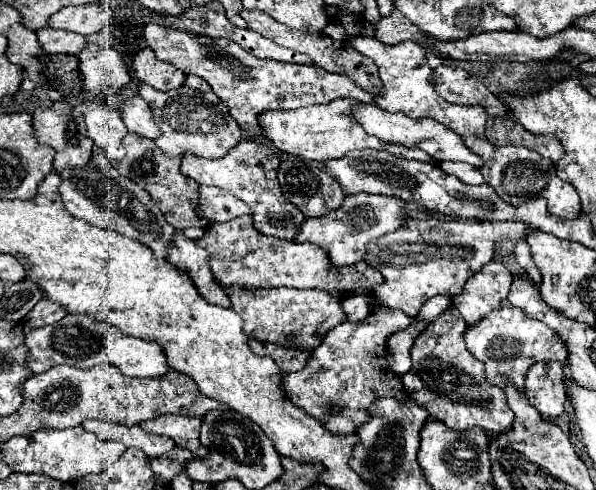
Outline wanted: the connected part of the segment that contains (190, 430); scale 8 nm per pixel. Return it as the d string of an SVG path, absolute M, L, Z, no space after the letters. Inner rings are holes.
M161 415L159 419L151 419L143 423L141 427L147 433L157 433L157 435L167 435L171 437L177 447L189 449L195 457L205 457L207 447L199 443L199 427L203 419L199 417L183 417L183 415Z

